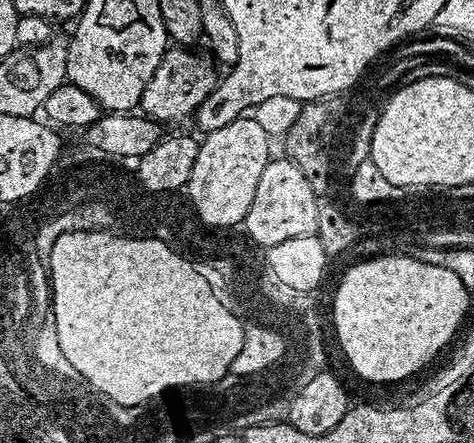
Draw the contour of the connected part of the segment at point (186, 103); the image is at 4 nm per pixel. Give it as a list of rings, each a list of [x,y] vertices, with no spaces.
[[[169,47],[164,51],[164,58],[158,63],[146,91],[142,95],[139,108],[143,116],[151,117],[153,121],[184,121],[193,116],[202,103],[218,87],[216,69],[211,56],[203,57],[192,47]]]

